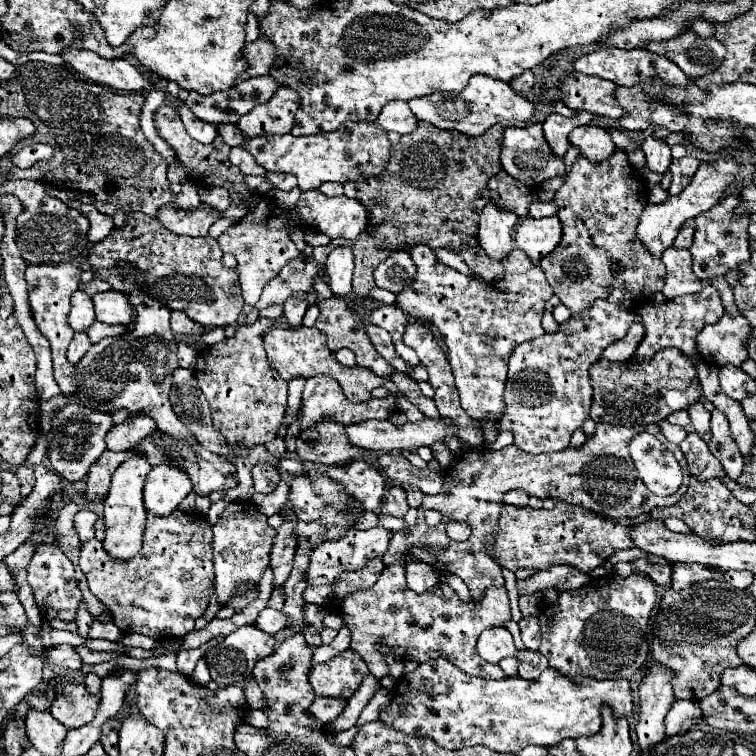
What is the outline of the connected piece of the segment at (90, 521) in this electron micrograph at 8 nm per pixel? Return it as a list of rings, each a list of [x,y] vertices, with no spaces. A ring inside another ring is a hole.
[[[80,510],[76,516],[74,516],[74,522],[76,522],[76,530],[80,534],[80,542],[88,540],[88,538],[94,538],[94,524],[96,524],[98,516],[90,510]]]

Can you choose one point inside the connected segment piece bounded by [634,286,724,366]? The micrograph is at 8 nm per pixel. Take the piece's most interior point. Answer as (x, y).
(675, 324)

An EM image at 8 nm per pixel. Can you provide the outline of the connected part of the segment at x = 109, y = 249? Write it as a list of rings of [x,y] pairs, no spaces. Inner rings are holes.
[[[144,212],[128,214],[128,224],[114,228],[104,242],[92,246],[88,254],[88,266],[92,268],[98,280],[104,280],[122,294],[132,290],[144,290],[148,296],[160,300],[170,310],[186,312],[186,316],[206,328],[214,326],[232,326],[242,314],[242,290],[238,282],[238,272],[228,270],[222,264],[222,250],[218,242],[210,236],[192,238],[172,234]],[[132,260],[144,260],[144,266],[138,266]]]

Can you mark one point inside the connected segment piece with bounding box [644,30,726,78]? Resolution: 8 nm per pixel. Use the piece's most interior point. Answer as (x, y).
(697, 56)

